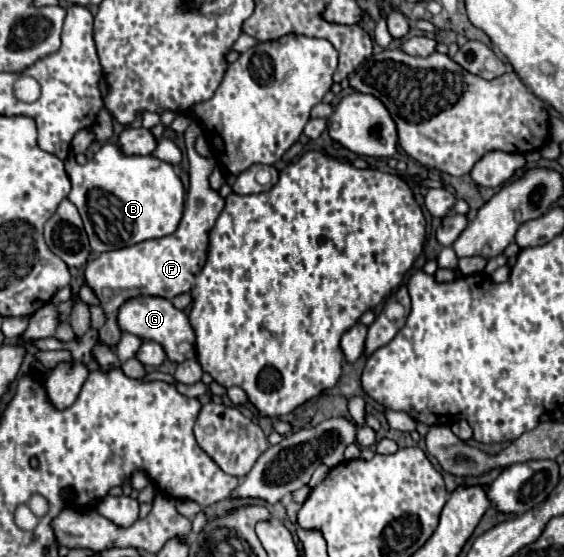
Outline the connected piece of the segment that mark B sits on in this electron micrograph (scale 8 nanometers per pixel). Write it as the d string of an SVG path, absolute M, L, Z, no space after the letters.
M104 144L86 164L66 158L72 190L70 202L78 208L94 252L118 250L144 240L162 238L176 230L182 218L184 184L168 162L154 156L124 156L116 144Z

